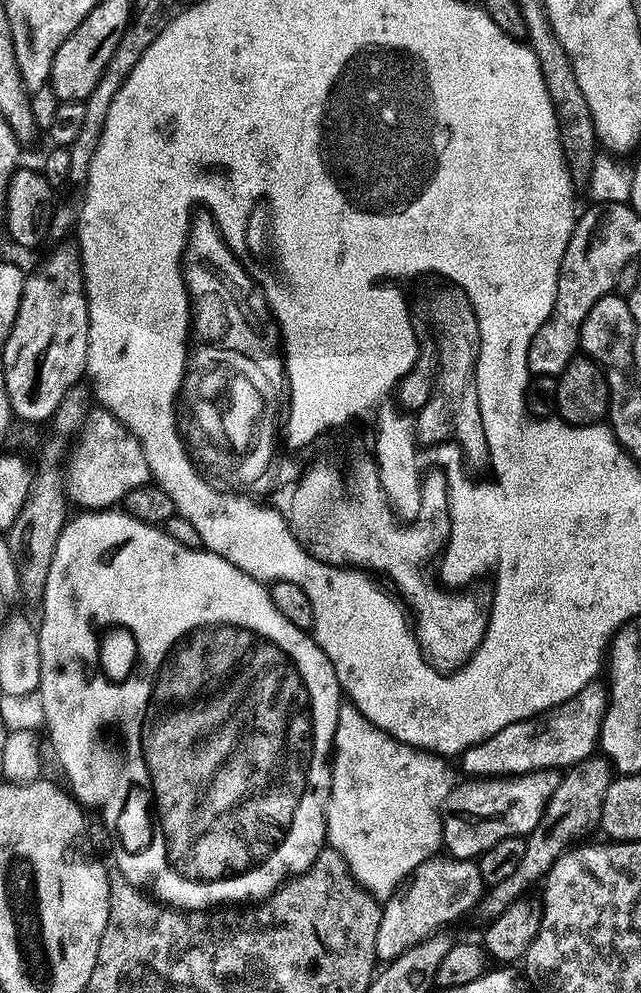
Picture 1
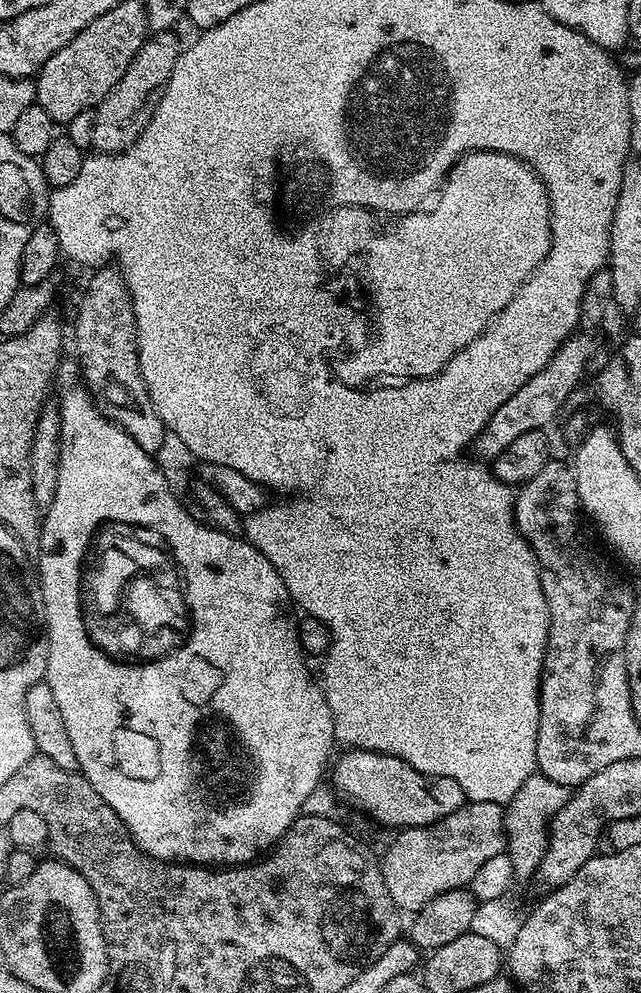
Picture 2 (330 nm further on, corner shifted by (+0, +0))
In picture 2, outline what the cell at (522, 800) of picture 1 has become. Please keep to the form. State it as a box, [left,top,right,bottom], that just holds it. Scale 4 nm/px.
[380,802,505,914]

